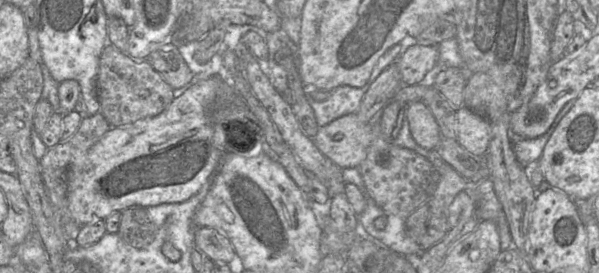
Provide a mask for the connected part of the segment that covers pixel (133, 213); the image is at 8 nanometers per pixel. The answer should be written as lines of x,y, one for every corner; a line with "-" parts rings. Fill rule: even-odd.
133,206
122,211
118,234
137,249
146,248
156,235
156,226
148,218
146,208

